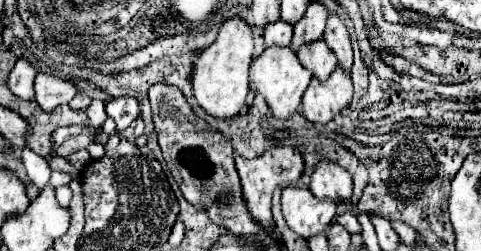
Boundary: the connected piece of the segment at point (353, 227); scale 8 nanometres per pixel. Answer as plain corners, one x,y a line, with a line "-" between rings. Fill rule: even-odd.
342,210
342,212
338,212
338,214
336,214
336,218
332,220
332,224
330,224
330,226
334,226
334,224
344,226
350,234
354,234
354,232
360,232
360,230
362,230
360,222
356,220
356,216
354,216
350,210

